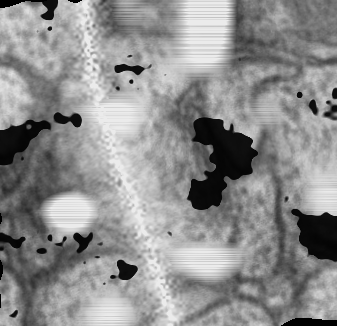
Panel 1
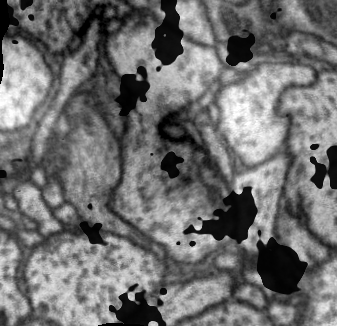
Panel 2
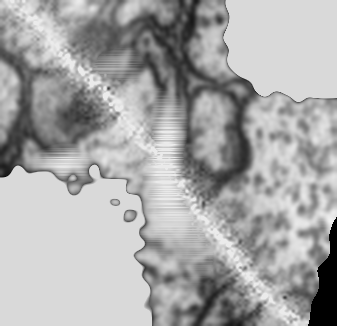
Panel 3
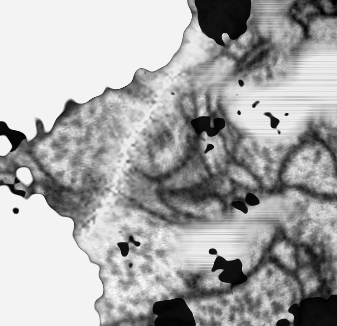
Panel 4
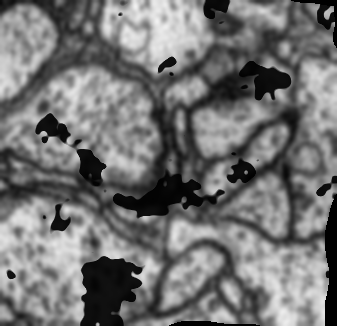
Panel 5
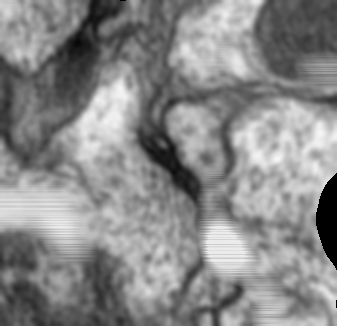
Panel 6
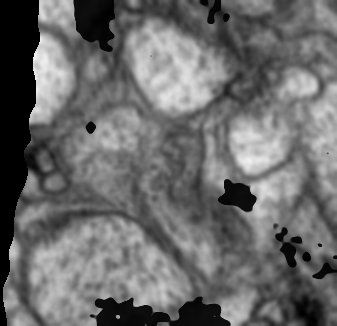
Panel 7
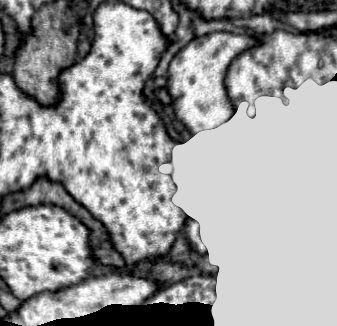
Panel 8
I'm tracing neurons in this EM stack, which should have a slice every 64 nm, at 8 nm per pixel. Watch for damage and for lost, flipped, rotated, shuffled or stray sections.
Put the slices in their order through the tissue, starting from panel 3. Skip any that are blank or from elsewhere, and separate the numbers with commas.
3, 6, 8, 1, 2, 7, 4, 5

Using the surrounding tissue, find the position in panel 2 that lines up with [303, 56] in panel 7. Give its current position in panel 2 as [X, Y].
[291, 53]

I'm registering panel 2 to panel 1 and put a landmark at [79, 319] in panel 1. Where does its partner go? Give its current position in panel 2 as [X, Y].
[74, 285]

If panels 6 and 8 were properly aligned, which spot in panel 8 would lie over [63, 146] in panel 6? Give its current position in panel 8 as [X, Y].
[68, 85]

